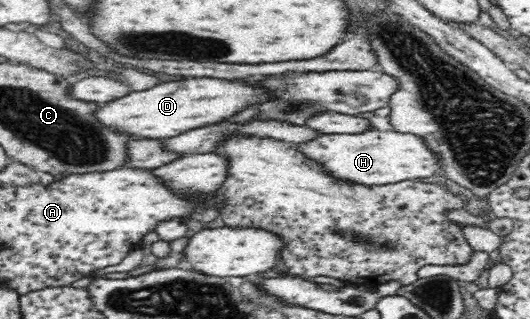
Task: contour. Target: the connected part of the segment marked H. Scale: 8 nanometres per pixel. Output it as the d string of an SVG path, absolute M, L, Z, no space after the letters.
M369 129L358 134L321 133L315 139L295 143L295 147L305 158L323 166L335 180L359 186L384 186L415 177L429 178L439 171L437 156L433 156L434 153L425 146L423 138L395 130Z

